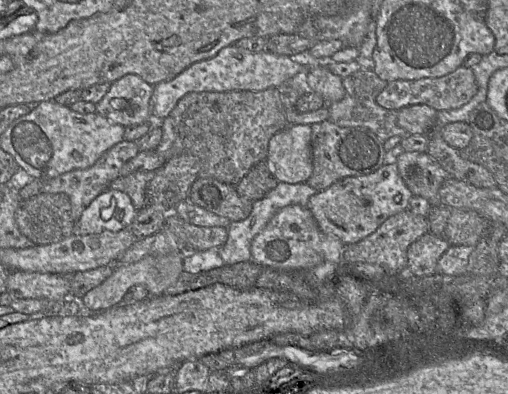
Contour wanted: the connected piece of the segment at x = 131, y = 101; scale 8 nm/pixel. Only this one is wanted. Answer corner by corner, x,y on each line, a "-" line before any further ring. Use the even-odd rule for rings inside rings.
135,74
111,83
105,96
96,103
96,112
123,127
146,122
150,117
150,99
154,86

